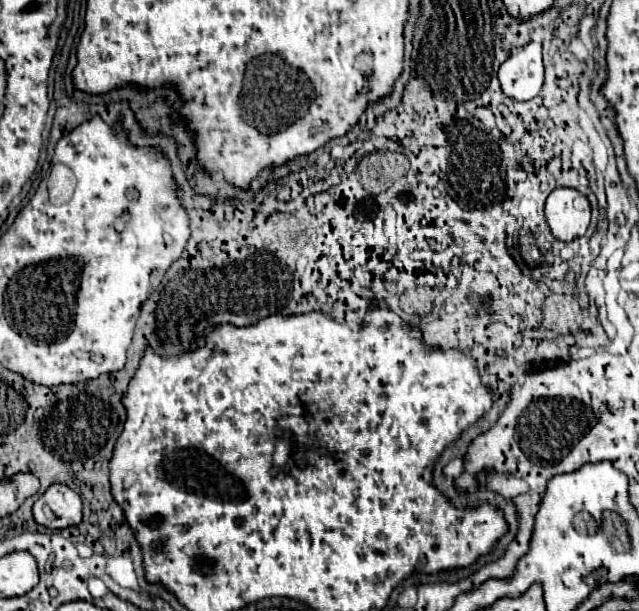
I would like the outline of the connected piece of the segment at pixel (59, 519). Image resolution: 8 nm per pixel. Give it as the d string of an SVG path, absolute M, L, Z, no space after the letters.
M54 483L34 503L34 519L46 529L66 529L82 521L82 499L68 485Z

